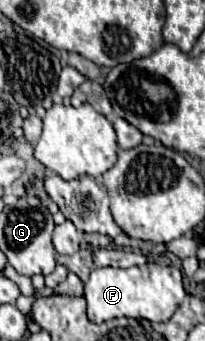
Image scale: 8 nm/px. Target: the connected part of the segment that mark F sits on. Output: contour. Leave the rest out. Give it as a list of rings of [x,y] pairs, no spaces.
[[[149,260],[143,266],[131,268],[95,268],[85,284],[87,316],[91,322],[101,324],[119,316],[145,318],[149,322],[167,322],[184,300],[186,291],[181,282],[181,270],[175,266],[163,266]]]

